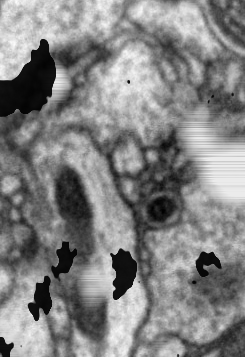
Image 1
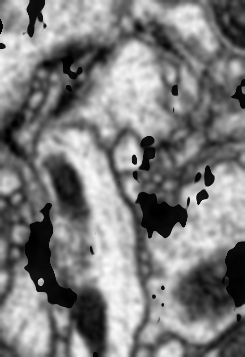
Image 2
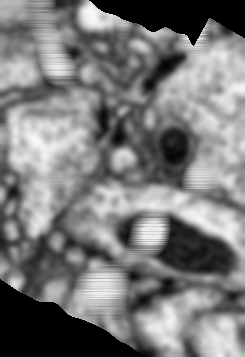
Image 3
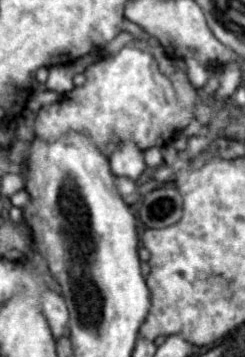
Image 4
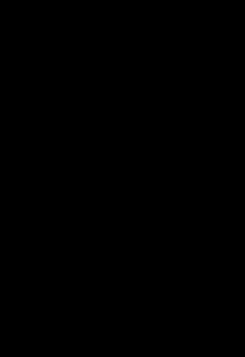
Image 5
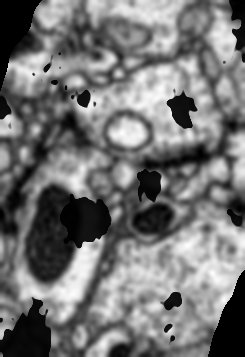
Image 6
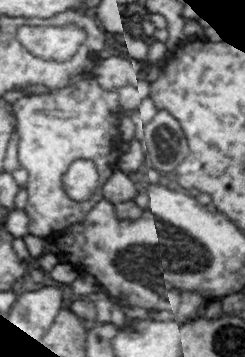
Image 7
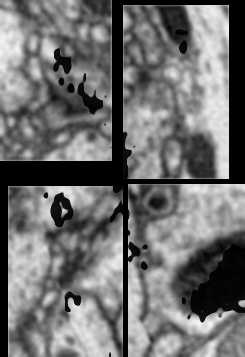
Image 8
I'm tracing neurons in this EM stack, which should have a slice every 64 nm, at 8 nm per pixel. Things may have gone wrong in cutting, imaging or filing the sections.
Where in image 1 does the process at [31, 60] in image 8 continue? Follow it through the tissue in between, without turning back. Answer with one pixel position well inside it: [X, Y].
[185, 97]

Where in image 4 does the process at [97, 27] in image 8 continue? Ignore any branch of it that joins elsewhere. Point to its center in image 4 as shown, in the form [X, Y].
[230, 76]

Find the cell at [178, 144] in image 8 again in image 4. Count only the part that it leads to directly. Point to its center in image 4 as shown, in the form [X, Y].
[52, 305]

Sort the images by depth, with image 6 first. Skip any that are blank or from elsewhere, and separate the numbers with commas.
6, 7, 3, 4, 1, 2, 8

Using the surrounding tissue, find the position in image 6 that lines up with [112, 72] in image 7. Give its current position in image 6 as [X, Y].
[239, 142]

